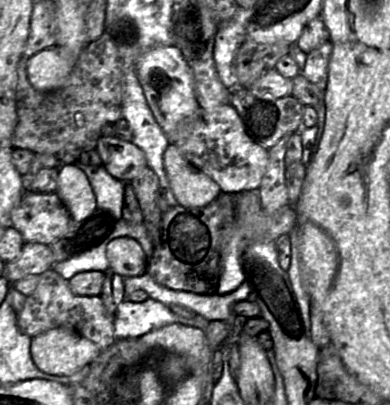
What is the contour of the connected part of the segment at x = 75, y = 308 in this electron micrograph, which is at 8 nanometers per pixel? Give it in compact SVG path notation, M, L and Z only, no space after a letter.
M53 269L39 276L35 290L25 298L22 310L16 314L16 320L19 329L31 338L57 327L68 327L93 342L100 350L115 341L112 316L106 313L101 299L98 296L74 295L68 280Z

